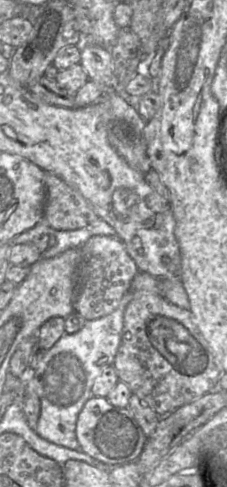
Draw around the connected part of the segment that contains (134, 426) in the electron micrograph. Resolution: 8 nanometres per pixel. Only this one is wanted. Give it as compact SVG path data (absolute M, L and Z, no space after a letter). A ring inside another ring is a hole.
M93 395L78 415L75 433L83 452L109 465L123 465L136 461L147 439L128 408L115 407L107 397Z

